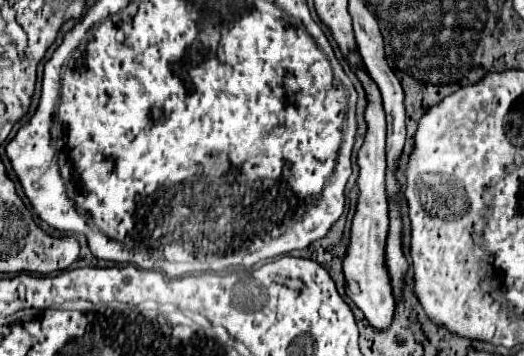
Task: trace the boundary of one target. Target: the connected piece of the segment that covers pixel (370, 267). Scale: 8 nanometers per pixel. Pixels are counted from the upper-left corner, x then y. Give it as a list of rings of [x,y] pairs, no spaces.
[[[350,66],[350,68],[356,72],[356,76],[360,78],[360,82],[368,94],[368,108],[366,108],[368,134],[364,138],[364,146],[358,152],[360,198],[358,198],[358,210],[352,220],[350,246],[348,246],[348,252],[344,258],[346,296],[364,312],[364,316],[372,328],[376,328],[378,332],[384,332],[390,328],[392,318],[394,318],[394,296],[392,296],[392,286],[390,286],[390,278],[386,272],[386,262],[384,262],[384,242],[386,242],[386,234],[388,234],[388,200],[386,200],[386,192],[384,192],[386,118],[384,118],[378,86],[360,68],[354,68],[354,66]]]

